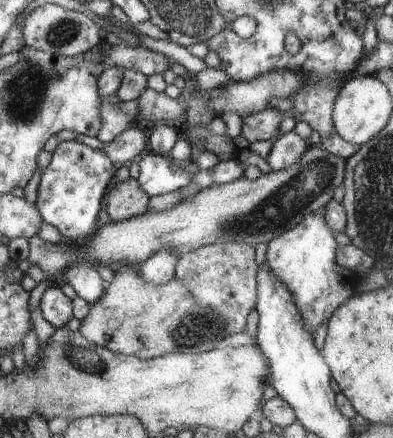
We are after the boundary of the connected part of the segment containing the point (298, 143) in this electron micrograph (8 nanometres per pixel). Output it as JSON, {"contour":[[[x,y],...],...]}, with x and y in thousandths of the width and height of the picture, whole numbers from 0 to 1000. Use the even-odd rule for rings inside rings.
{"contour":[[[743,297],[712,308],[692,331],[679,372],[692,390],[715,390],[753,374],[786,340],[789,326]]]}

